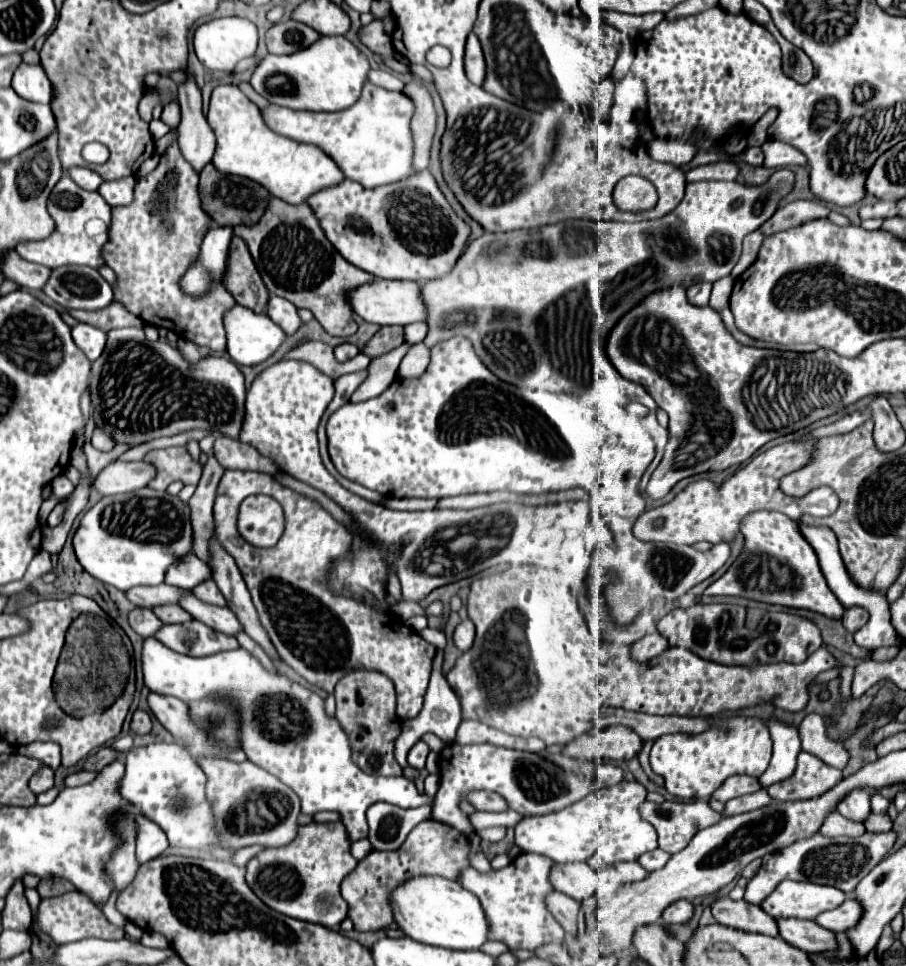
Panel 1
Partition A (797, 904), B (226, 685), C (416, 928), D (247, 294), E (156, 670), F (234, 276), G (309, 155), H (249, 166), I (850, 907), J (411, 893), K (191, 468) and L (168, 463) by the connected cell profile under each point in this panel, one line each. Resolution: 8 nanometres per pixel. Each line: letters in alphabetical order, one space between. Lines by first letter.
A
B E
C J
D F
G H
I
K L

